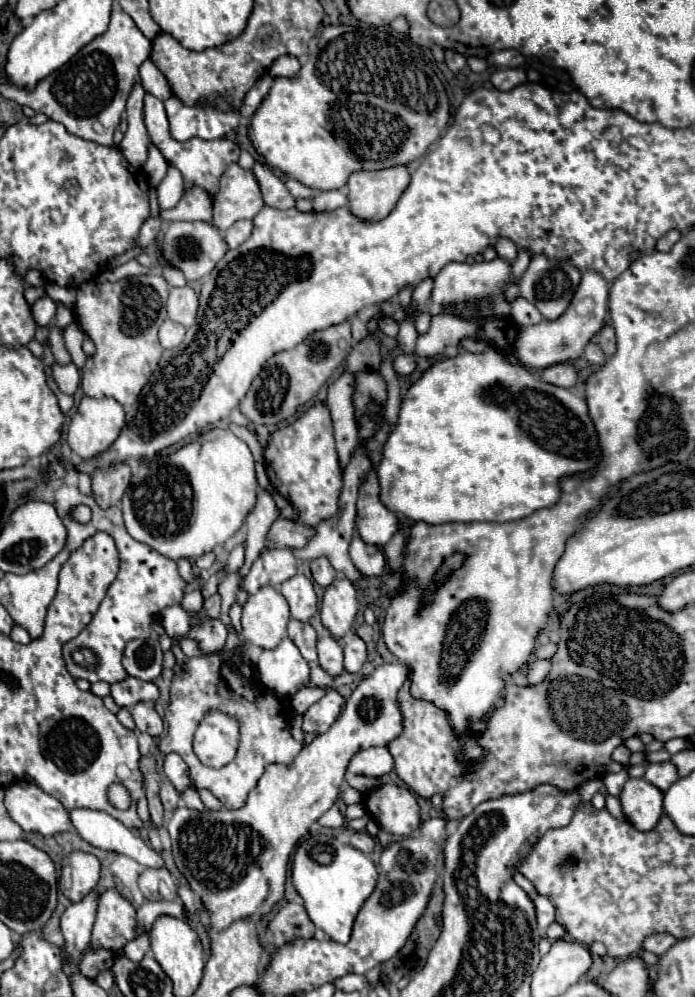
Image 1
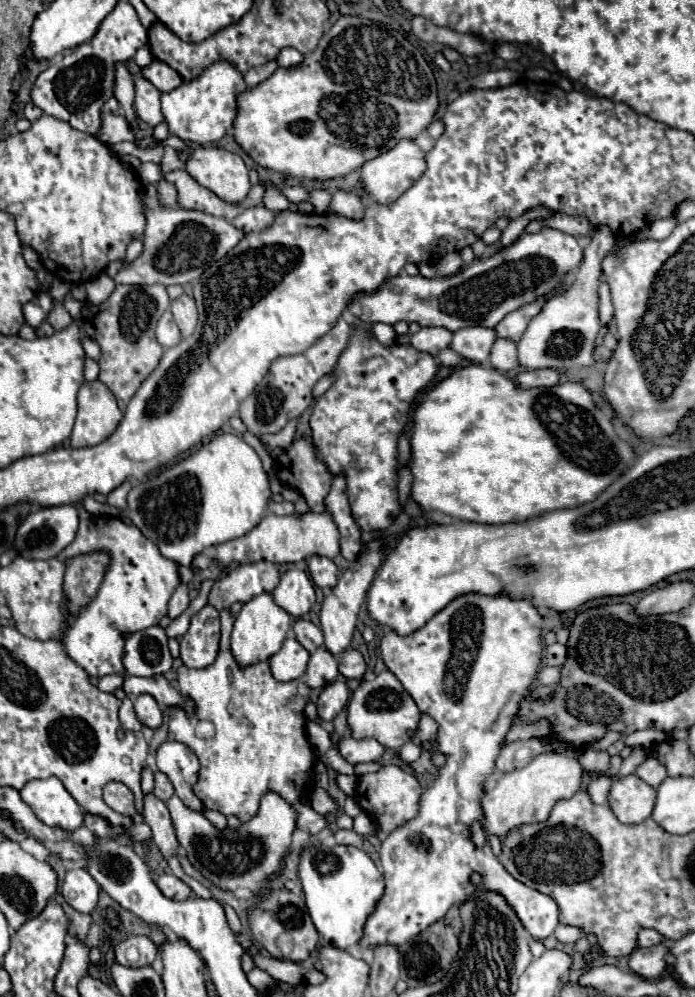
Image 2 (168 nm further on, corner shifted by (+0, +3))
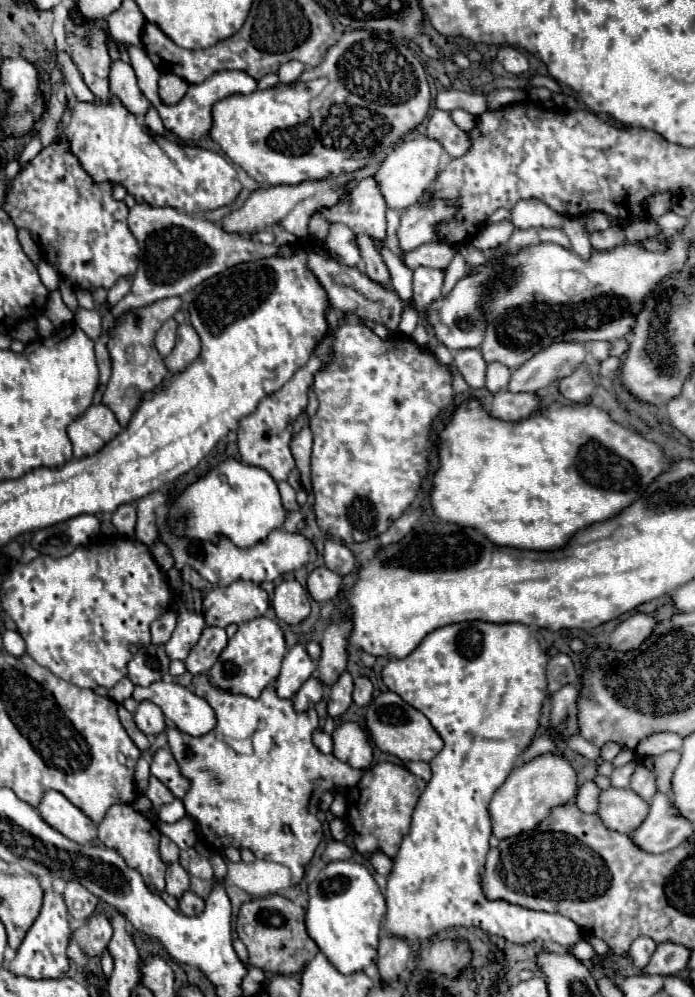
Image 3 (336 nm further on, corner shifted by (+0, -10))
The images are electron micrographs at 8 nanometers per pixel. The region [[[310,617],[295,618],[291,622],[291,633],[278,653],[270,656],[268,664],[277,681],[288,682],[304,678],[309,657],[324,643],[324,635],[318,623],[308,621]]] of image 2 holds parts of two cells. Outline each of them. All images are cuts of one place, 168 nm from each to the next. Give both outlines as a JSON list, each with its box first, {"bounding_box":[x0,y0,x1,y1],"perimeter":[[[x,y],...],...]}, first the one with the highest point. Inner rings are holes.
[{"bounding_box":[291,617,324,654],"perimeter":[[[310,617],[295,618],[291,622],[291,633],[293,637],[308,651],[314,654],[324,643],[324,635],[318,623],[308,621]]]},{"bounding_box":[268,636,311,681],"perimeter":[[[289,636],[283,641],[280,651],[270,656],[268,664],[277,681],[294,681],[294,679],[304,678],[309,657],[311,654],[308,654],[308,651],[293,636]]]}]

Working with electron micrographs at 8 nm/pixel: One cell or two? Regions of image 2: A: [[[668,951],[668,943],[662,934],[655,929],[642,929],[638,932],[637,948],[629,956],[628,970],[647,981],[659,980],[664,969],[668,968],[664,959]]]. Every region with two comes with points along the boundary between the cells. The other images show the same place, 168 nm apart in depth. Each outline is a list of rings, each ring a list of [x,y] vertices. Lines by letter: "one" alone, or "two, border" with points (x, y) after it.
A: two, border (665, 943), (660, 942), (646, 947), (637, 946)

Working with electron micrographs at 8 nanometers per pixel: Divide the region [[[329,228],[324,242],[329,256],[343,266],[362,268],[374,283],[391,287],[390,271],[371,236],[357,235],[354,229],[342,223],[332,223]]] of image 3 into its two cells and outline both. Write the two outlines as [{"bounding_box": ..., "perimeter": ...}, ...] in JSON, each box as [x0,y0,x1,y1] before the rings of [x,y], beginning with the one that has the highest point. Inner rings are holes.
[{"bounding_box":[324,223,363,268],"perimeter":[[[332,223],[329,228],[324,242],[329,256],[343,266],[362,268],[363,261],[354,229],[342,223]]]},{"bounding_box":[357,234,391,287],"perimeter":[[[367,234],[357,235],[357,244],[363,261],[362,270],[366,276],[374,283],[391,287],[390,271],[381,256],[381,251],[375,248],[371,236]]]}]

